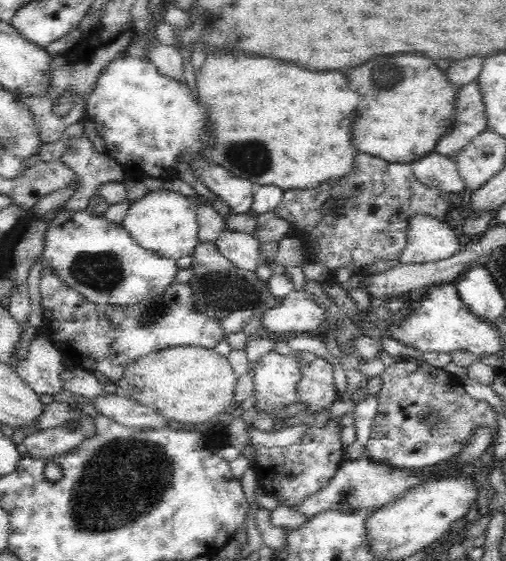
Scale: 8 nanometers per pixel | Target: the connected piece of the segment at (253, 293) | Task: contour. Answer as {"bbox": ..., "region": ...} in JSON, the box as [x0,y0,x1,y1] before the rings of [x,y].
{"bbox":[188,241,280,321],"region":[[[211,241],[197,243],[192,257],[190,268],[193,269],[193,276],[188,284],[195,295],[197,312],[207,313],[220,321],[235,310],[265,312],[268,308],[278,307],[280,299],[269,292],[267,282],[259,279],[255,272],[235,266]]]}

